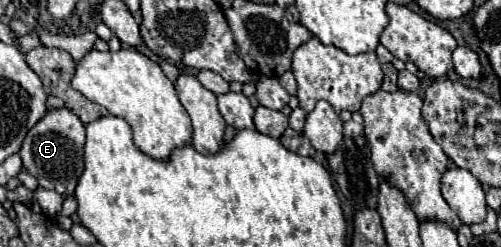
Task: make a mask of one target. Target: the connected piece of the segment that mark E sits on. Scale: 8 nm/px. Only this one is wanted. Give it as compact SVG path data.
M63 107L47 111L47 115L27 133L19 155L23 159L23 167L39 181L41 187L67 197L75 193L77 179L83 173L83 145L85 127L81 119L73 111Z

